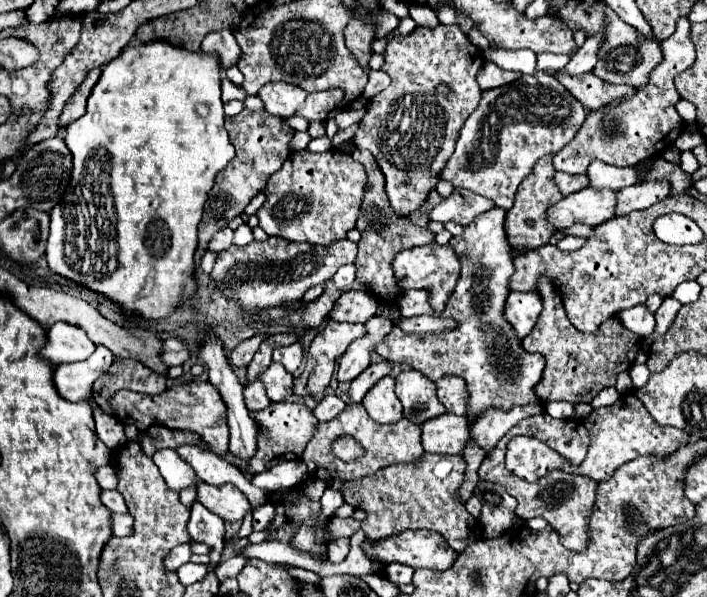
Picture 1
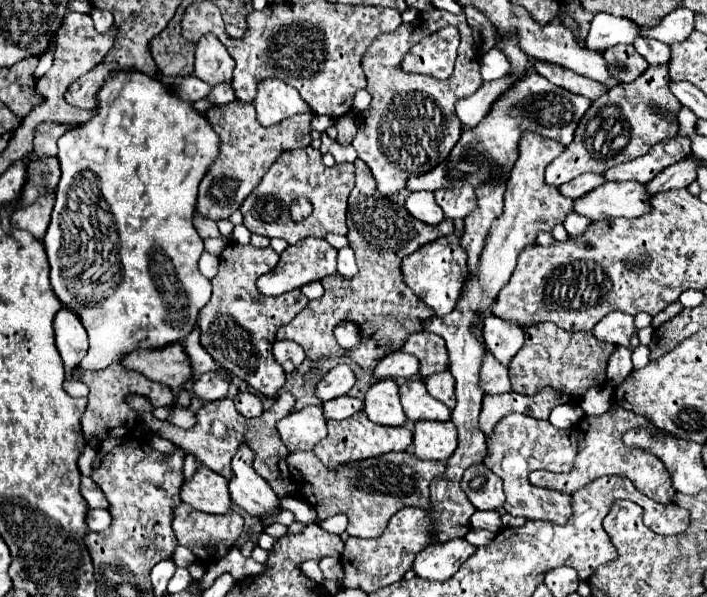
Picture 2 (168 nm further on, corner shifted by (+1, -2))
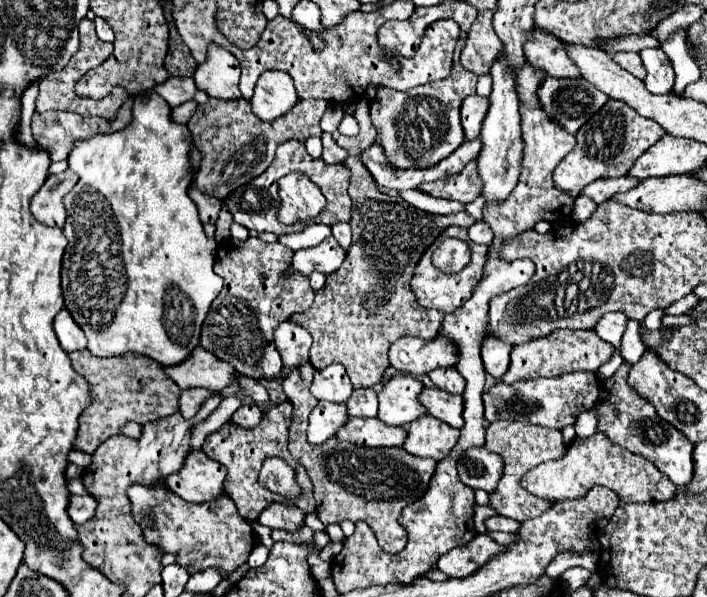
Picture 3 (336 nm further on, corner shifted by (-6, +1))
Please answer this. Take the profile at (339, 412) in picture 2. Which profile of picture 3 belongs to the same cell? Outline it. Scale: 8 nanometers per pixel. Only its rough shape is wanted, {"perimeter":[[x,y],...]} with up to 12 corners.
{"perimeter":[[372,388],[354,390],[346,402],[350,416],[374,418],[378,398]]}

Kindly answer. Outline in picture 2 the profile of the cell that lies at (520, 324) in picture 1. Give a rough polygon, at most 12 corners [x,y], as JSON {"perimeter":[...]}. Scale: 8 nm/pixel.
{"perimeter":[[485,317],[485,343],[509,365],[521,349],[525,329]]}

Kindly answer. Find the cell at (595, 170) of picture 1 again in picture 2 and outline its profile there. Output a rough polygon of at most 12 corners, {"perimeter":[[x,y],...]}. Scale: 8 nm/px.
{"perimeter":[[677,135],[605,171],[607,181],[649,183],[691,153]]}

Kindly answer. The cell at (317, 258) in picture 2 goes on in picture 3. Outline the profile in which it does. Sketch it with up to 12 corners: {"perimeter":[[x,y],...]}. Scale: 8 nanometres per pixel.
{"perimeter":[[330,236],[294,254],[292,270],[332,274],[346,252]]}

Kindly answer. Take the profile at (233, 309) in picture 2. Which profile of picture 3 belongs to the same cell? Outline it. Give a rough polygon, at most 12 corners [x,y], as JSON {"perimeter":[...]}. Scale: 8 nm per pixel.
{"perimeter":[[226,240],[200,346],[240,374],[282,370],[274,326],[314,302],[294,252]]}

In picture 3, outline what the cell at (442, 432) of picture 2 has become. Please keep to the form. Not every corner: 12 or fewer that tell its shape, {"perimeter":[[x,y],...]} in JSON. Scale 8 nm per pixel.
{"perimeter":[[434,416],[408,424],[404,450],[442,460],[460,430]]}

